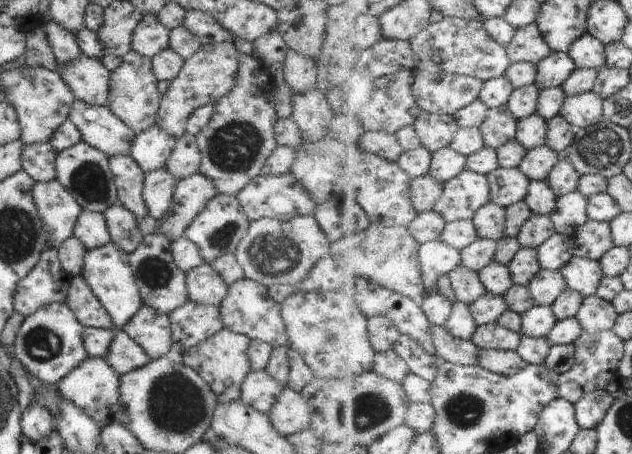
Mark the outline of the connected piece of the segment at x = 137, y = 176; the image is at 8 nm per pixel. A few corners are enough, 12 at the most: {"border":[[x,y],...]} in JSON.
{"border":[[129,155],[109,162],[119,204],[141,220],[144,172]]}

